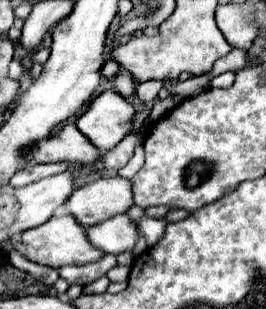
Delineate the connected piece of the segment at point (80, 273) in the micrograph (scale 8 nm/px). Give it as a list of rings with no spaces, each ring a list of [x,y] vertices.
[[[107,254],[103,256],[103,260],[97,260],[95,264],[83,264],[83,266],[61,266],[59,268],[59,276],[63,280],[67,280],[69,284],[79,284],[79,286],[85,286],[85,284],[91,284],[95,282],[97,278],[105,276],[105,272],[109,268],[117,266],[117,260],[113,254]]]

